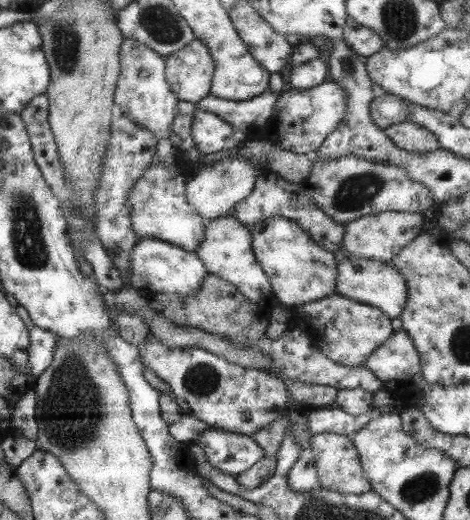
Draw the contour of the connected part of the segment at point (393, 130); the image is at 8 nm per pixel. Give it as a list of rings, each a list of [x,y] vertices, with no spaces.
[[[403,121],[384,128],[393,143],[409,153],[429,153],[440,148],[437,137],[420,124]]]

